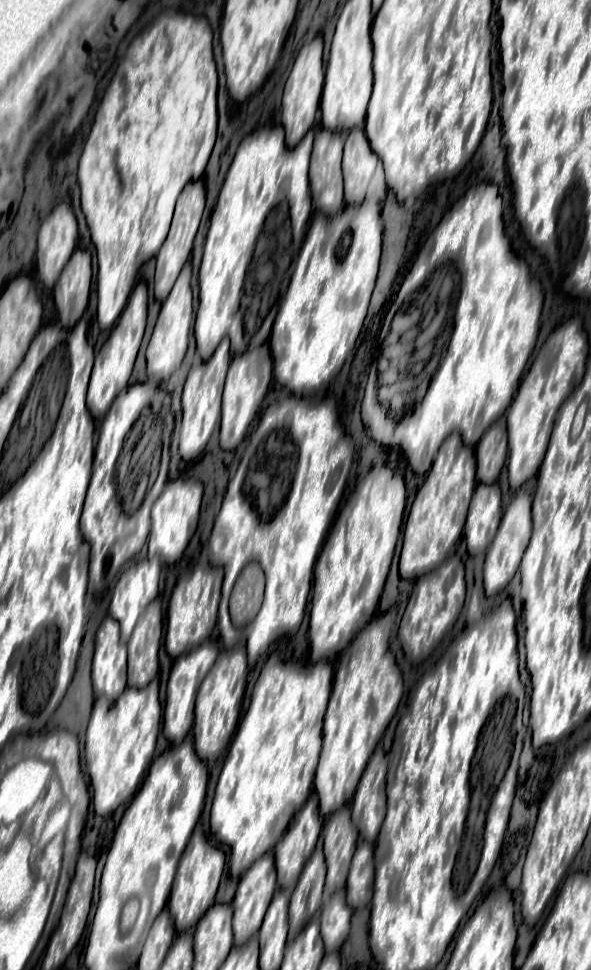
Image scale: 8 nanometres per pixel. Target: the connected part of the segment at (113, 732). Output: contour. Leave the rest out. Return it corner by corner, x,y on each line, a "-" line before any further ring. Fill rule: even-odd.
152,679
144,689
124,689
106,715
93,708
86,729
84,759
90,775
94,813
108,815
134,797
154,757
160,717
162,707
158,701
158,679

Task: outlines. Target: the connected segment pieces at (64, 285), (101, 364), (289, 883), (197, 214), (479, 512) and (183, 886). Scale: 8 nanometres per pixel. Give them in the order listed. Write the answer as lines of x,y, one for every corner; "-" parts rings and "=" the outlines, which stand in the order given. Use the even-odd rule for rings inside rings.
78,245
76,253
72,253
72,261
64,265
64,273
60,275
60,281
56,281
56,289
52,291
62,327
72,327
84,313
88,305
90,279
90,253
82,245
=
144,279
136,281
130,297
128,297
128,317
118,317
116,325
112,327
112,333
108,337
108,341
104,343
104,347
96,353
96,365
92,369
92,377
90,377
90,385
88,385
88,411
96,417
102,419
108,411
108,407
112,405
114,397
130,383
130,373
134,367
134,359
146,329
146,311
148,311
148,291
146,291
146,283
=
316,795
308,797
304,809
292,817
292,825
288,825
288,833
280,837
280,845
276,845
276,869
278,869
278,883
282,887
294,889
298,875
308,861
310,853
320,835
320,815
318,815
318,801
=
204,177
196,179
196,181
190,181
184,187
184,193
178,197
168,237
164,239
164,245
160,247
158,257
156,257
158,263
156,263
154,291
156,291
156,297
160,301
166,299
166,295
170,293
170,289
172,289
172,285
174,285
180,269
184,267
184,263
190,257
190,251
192,251
192,245
194,245
194,237
196,237
196,231
198,231
198,223
200,223
200,217
202,217
202,211
204,211
204,203
206,203
206,183
204,183
=
478,481
470,501
466,529
464,529
470,555
486,551
498,529
500,515
502,515
502,503
500,503
498,483
484,485
484,481
=
196,827
192,833
192,841
188,841
188,849
184,849
184,857
180,857
180,869
176,871
176,881
172,883
172,897
168,903
168,911
176,923
176,931
194,929
204,911
214,903
222,869
224,853
212,847
206,841
202,829

